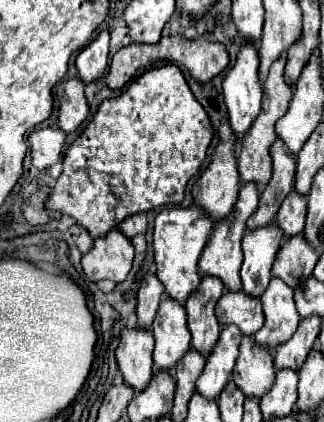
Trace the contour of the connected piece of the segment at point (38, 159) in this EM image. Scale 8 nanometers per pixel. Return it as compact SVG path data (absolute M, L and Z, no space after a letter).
M35 128L29 134L29 146L31 146L31 158L33 166L39 170L45 170L51 164L61 162L61 152L65 144L65 132L59 128Z

